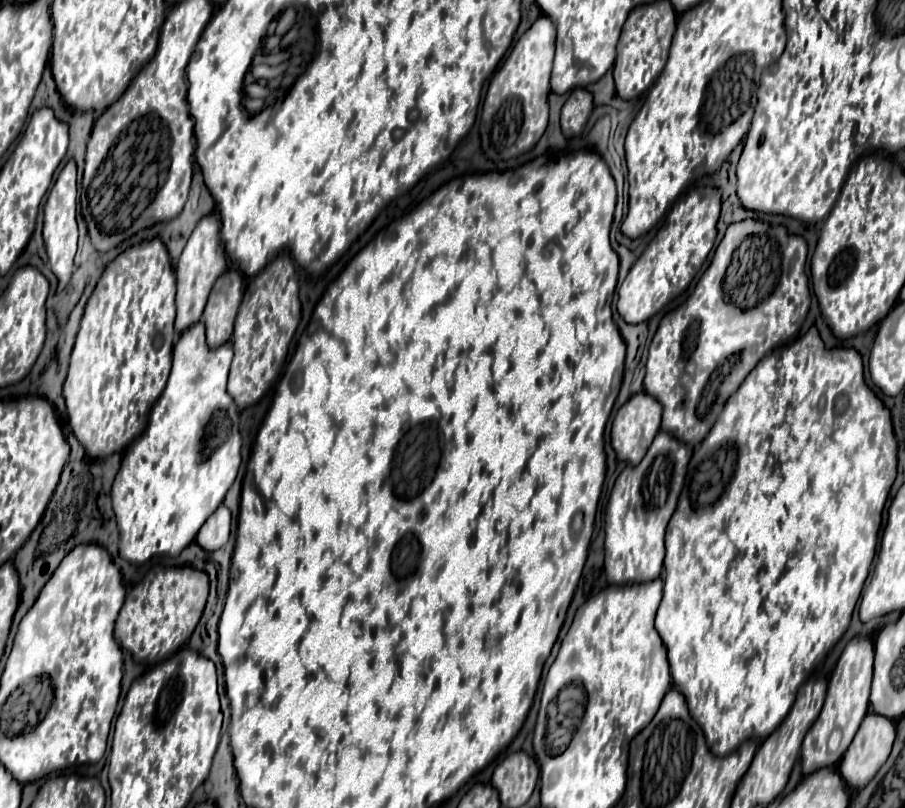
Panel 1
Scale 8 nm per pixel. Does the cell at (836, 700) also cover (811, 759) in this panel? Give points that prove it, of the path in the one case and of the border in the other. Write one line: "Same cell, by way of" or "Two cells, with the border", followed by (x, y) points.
Same cell, by way of (829, 701), (823, 744)

